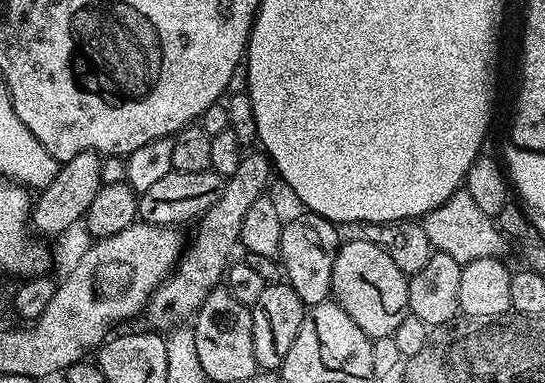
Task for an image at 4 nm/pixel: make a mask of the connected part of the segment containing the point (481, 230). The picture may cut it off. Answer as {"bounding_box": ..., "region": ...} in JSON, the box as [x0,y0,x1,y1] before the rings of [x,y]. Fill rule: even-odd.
{"bounding_box":[420,190,507,265],"region":[[[464,190],[453,192],[436,210],[427,212],[420,223],[424,234],[428,234],[428,242],[434,252],[448,254],[448,258],[456,258],[460,265],[476,262],[476,258],[505,257],[507,237],[498,227],[495,217],[484,214],[479,204]]]}

